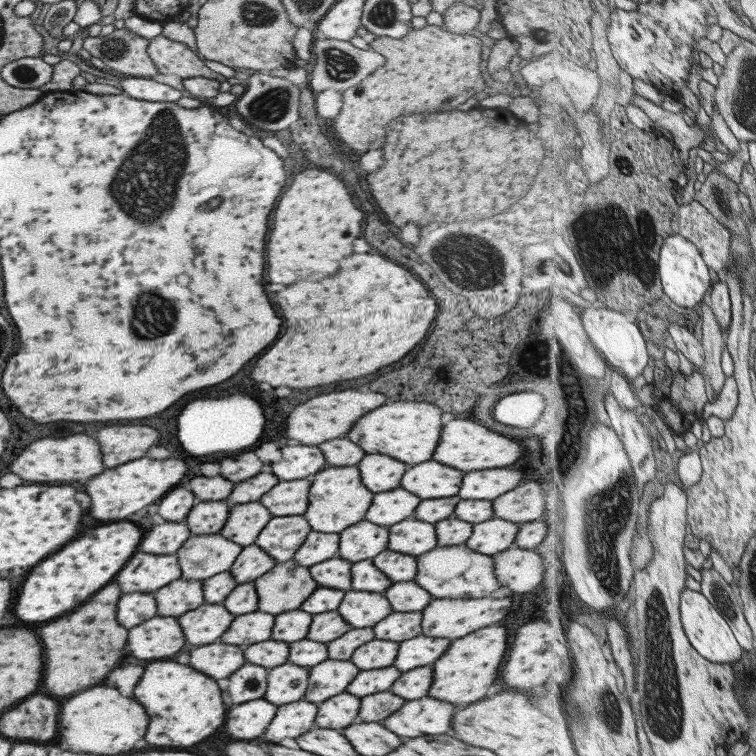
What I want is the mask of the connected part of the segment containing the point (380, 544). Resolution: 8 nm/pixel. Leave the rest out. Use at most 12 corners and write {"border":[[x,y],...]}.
{"border":[[361,520],[338,534],[336,556],[353,563],[387,548],[387,528]]}

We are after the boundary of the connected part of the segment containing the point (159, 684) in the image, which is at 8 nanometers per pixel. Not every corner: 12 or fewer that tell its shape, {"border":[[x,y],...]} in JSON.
{"border":[[147,664],[133,698],[151,746],[193,746],[225,716],[217,684]]}

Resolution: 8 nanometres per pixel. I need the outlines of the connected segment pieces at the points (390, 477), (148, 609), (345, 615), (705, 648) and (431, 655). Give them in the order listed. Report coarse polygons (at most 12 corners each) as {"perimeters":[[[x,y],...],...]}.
{"perimeters":[[[383,454],[357,464],[369,492],[399,486],[405,464]],[[123,594],[117,622],[133,628],[155,616],[151,594]],[[349,590],[337,606],[353,628],[391,614],[381,594]],[[700,591],[680,609],[689,640],[707,660],[741,660],[729,622]],[[417,636],[399,644],[399,672],[435,662],[447,638]]]}

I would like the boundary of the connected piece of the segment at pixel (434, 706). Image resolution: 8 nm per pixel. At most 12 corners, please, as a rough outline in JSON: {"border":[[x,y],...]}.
{"border":[[405,702],[383,726],[397,736],[445,734],[453,706]]}

